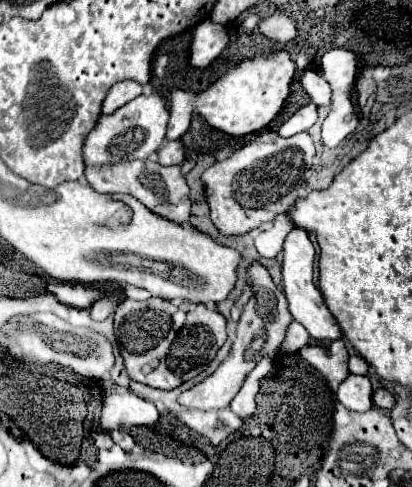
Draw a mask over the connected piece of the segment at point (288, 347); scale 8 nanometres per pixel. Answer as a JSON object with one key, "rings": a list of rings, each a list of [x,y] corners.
{"rings":[[[292,322],[288,326],[288,332],[286,332],[286,338],[284,338],[284,344],[280,346],[280,352],[284,354],[296,354],[300,348],[312,344],[314,340],[308,336],[308,332],[304,332],[304,328],[298,324],[298,322]]]}

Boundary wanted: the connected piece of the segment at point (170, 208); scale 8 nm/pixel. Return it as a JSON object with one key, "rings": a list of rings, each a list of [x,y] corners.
{"rings":[[[128,160],[118,162],[110,166],[90,166],[84,172],[90,186],[94,186],[98,192],[112,194],[112,192],[124,192],[140,200],[146,208],[150,208],[154,214],[168,218],[176,224],[186,224],[190,218],[190,198],[188,198],[188,184],[184,176],[180,174],[180,166],[160,166],[150,160]]]}

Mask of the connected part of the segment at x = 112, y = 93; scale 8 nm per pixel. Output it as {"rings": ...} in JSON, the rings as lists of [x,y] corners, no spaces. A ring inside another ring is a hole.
{"rings":[[[134,80],[116,82],[116,84],[108,90],[108,94],[106,94],[104,102],[102,102],[102,114],[110,114],[110,112],[118,110],[118,106],[124,106],[126,102],[134,100],[134,98],[140,96],[140,94],[142,94],[142,86],[140,86],[138,82],[134,82]]]}

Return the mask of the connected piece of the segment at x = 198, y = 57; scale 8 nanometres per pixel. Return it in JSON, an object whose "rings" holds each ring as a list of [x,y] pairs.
{"rings":[[[210,20],[200,22],[192,32],[190,58],[188,58],[190,66],[200,70],[210,66],[226,44],[228,44],[228,34],[222,24],[214,24]]]}

